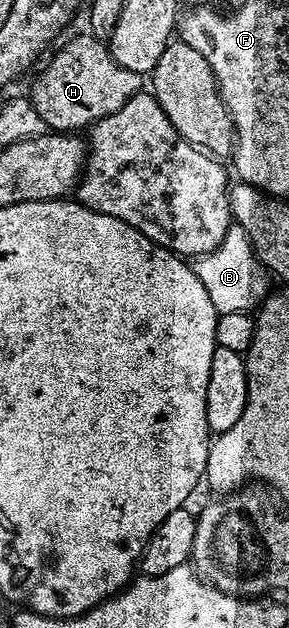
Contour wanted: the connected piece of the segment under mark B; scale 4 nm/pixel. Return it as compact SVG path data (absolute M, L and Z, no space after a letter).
M232 225L225 240L221 240L221 244L213 248L213 252L198 255L194 259L193 269L201 284L205 284L205 292L209 292L209 300L213 300L219 314L254 311L262 306L269 293L268 271L257 264L255 249L251 247L245 228L240 226Z

